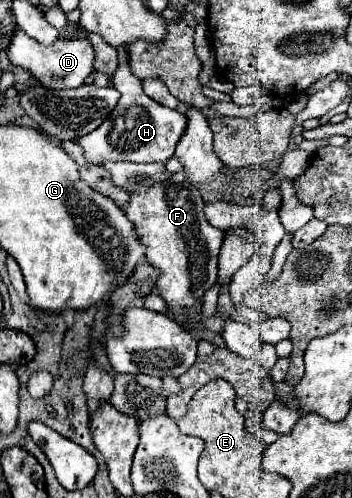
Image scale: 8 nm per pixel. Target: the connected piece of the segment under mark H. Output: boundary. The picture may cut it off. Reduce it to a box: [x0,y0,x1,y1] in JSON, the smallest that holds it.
[75,46,185,166]

